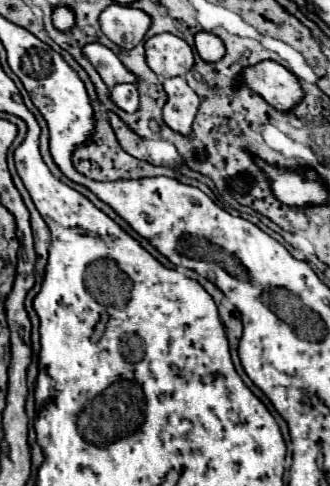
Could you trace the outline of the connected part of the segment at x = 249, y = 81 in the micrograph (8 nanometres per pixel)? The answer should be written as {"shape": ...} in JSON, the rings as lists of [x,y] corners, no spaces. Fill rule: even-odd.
{"shape":[[[263,60],[247,68],[243,76],[245,84],[279,112],[293,110],[305,98],[299,78],[279,62]]]}

